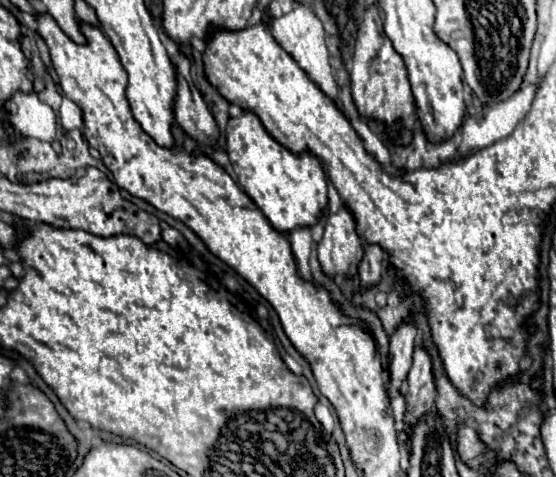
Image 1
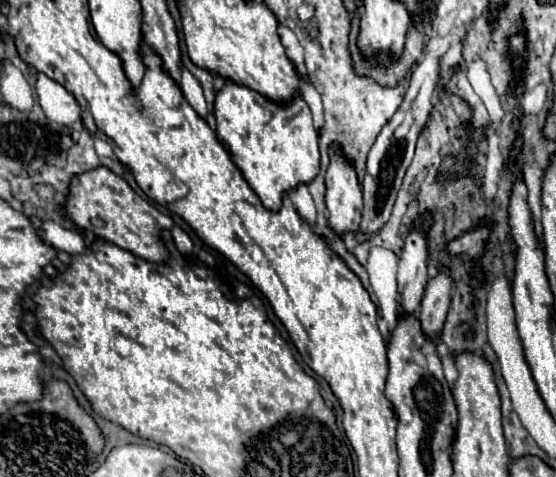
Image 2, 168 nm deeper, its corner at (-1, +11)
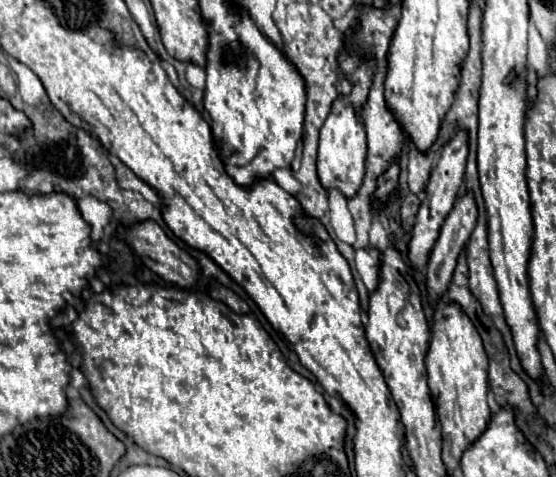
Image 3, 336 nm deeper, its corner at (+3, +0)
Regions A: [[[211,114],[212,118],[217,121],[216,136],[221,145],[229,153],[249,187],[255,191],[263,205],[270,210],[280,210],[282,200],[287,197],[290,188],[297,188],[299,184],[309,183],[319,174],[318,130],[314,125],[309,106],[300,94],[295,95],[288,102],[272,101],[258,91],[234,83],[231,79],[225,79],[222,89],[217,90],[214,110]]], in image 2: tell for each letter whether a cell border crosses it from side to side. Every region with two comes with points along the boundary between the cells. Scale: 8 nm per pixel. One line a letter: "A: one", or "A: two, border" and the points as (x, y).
A: one

